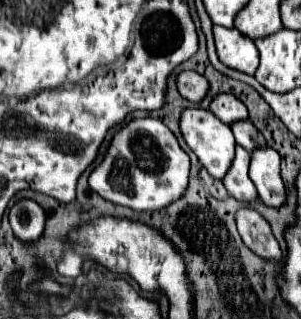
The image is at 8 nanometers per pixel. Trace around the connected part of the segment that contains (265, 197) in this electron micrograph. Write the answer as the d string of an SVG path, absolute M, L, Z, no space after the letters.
M259 147L259 151L251 153L249 177L265 205L281 207L285 203L285 187L279 177L279 155L271 147Z

